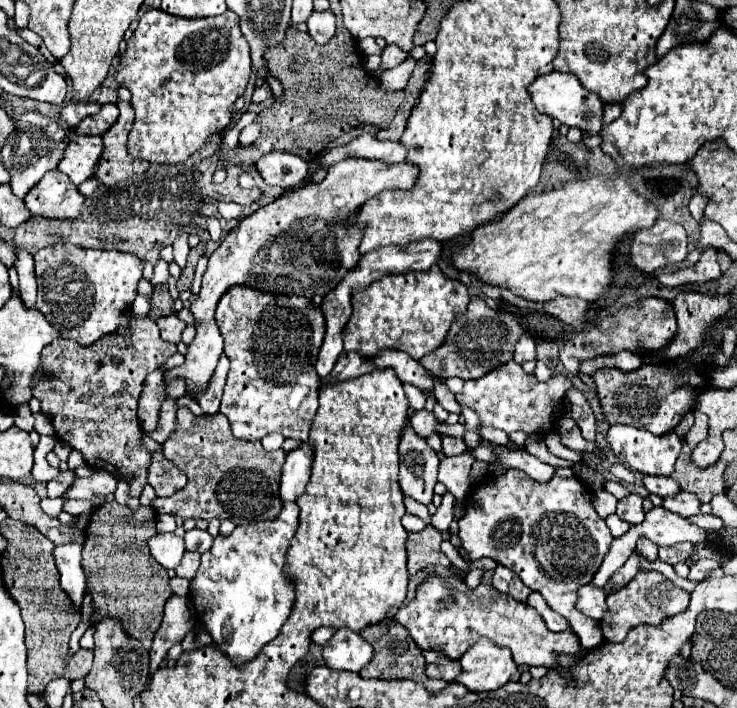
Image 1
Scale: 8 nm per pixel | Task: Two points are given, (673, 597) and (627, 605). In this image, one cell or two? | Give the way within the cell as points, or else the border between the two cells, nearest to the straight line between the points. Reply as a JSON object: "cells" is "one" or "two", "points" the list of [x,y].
{"cells":"one","points":[[636,597]]}

